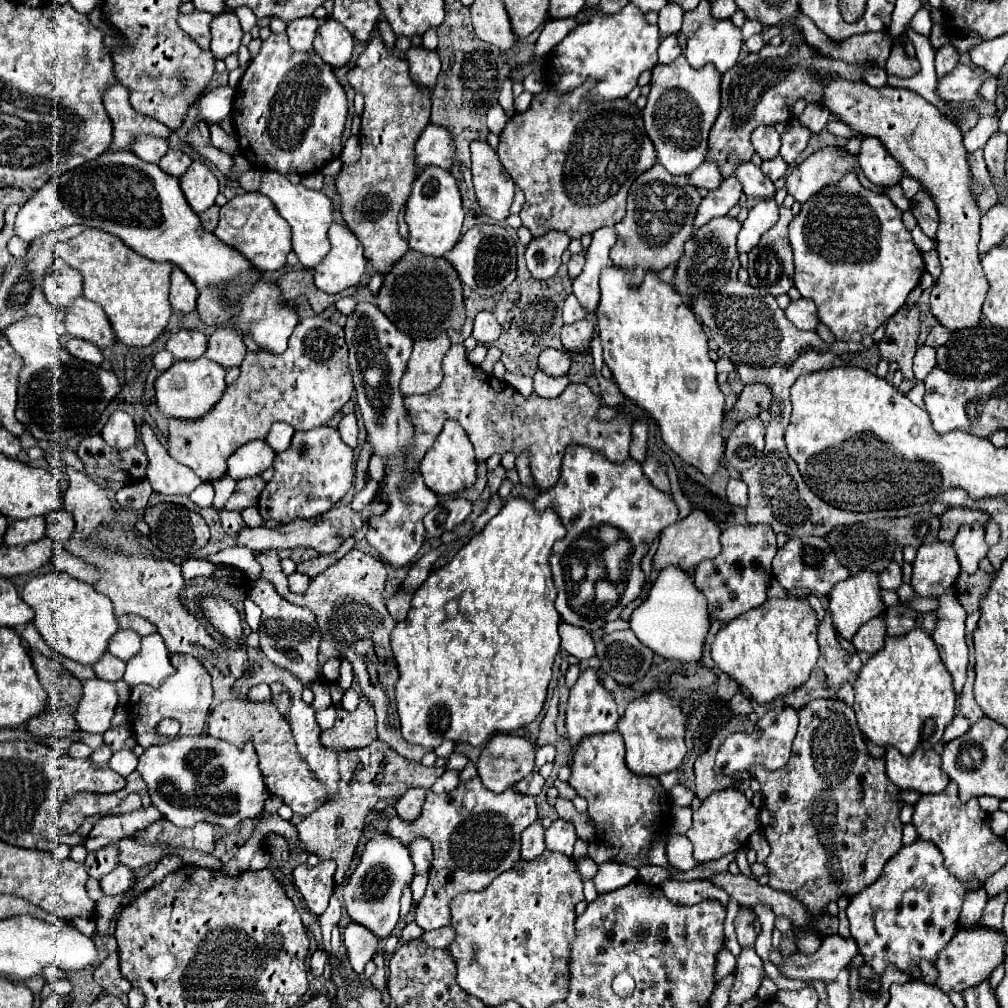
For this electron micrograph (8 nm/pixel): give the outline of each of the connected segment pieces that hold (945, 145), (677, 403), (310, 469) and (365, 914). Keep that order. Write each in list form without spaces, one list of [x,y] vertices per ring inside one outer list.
[[[816,75],[814,79],[824,85],[822,103],[830,113],[856,133],[878,137],[904,171],[920,179],[932,193],[940,215],[936,249],[942,263],[942,273],[930,293],[932,315],[950,333],[976,327],[982,319],[982,303],[986,299],[988,283],[978,255],[980,211],[970,193],[970,165],[958,125],[942,115],[932,103],[908,89],[896,89],[890,85],[884,85],[884,89],[872,89],[864,81],[840,79],[840,75]]]
[[[616,265],[606,267],[600,275],[600,303],[598,303],[598,327],[604,347],[604,363],[614,375],[620,391],[642,407],[658,425],[662,441],[688,465],[712,477],[724,457],[724,395],[716,383],[714,361],[708,355],[708,337],[692,313],[682,301],[676,289],[658,281],[656,273],[646,273],[644,283],[638,289],[630,289],[630,273]]]
[[[314,427],[312,431],[296,431],[292,437],[292,443],[286,451],[278,453],[274,457],[274,477],[266,483],[264,491],[260,493],[258,511],[264,519],[274,519],[278,523],[290,523],[294,519],[312,519],[326,511],[330,511],[352,487],[354,483],[354,453],[344,441],[340,441],[340,435],[332,427]]]
[[[376,833],[366,843],[362,859],[344,889],[344,905],[350,919],[370,929],[378,939],[386,939],[398,923],[402,889],[408,885],[412,873],[414,863],[410,859],[408,847],[386,833]]]

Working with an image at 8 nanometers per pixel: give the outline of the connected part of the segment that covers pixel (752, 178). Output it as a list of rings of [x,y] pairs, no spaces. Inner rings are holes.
[[[748,161],[748,163],[738,165],[734,175],[740,179],[746,195],[758,197],[758,199],[774,199],[774,193],[776,193],[774,183],[754,163]]]

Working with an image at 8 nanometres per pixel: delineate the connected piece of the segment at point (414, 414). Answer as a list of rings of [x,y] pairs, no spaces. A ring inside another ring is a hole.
[[[462,343],[450,345],[442,361],[444,379],[434,391],[404,397],[408,417],[414,425],[414,445],[406,451],[408,469],[418,469],[426,449],[438,437],[444,421],[448,419],[454,419],[464,427],[474,445],[476,461],[488,461],[494,453],[526,453],[534,481],[542,491],[548,491],[556,485],[564,449],[570,443],[580,443],[596,449],[604,453],[612,463],[622,463],[626,459],[632,441],[634,419],[626,413],[620,413],[612,421],[600,421],[598,409],[602,407],[602,397],[592,393],[588,385],[570,383],[568,389],[556,399],[542,399],[538,395],[524,397],[518,389],[472,365],[466,359],[466,349]]]

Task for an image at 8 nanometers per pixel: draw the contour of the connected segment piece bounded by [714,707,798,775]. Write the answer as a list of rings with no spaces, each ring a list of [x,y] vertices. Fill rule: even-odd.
[[[784,707],[780,713],[774,713],[774,711],[768,711],[758,723],[756,723],[756,729],[754,733],[746,735],[746,733],[732,733],[724,745],[720,747],[718,755],[716,755],[716,773],[722,773],[722,775],[732,775],[736,771],[748,771],[750,765],[754,763],[760,763],[764,765],[766,769],[780,769],[788,763],[790,759],[790,747],[792,747],[792,739],[796,735],[796,729],[798,729],[798,709],[790,709],[790,707]]]

